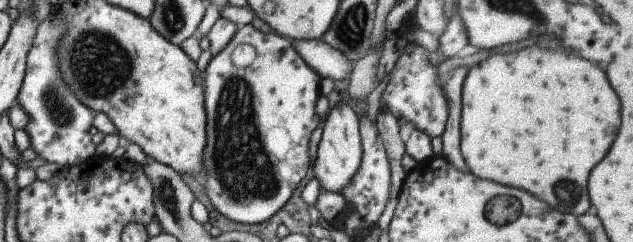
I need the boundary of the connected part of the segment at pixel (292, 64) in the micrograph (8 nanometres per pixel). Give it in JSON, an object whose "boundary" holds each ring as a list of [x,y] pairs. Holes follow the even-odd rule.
{"boundary":[[[252,24],[239,26],[238,31],[235,33],[233,40],[223,49],[217,56],[213,56],[211,63],[205,71],[204,77],[204,109],[206,112],[206,143],[202,154],[202,173],[204,179],[204,189],[206,197],[211,201],[211,206],[227,220],[234,221],[235,223],[242,223],[243,225],[255,225],[263,223],[274,217],[286,204],[297,187],[303,183],[303,179],[307,175],[310,166],[310,138],[315,132],[315,129],[323,123],[319,119],[315,107],[317,101],[321,96],[320,82],[322,78],[300,57],[300,54],[295,50],[294,43],[285,36],[279,36],[274,32],[263,33],[259,29],[255,29]],[[233,51],[249,51],[249,57],[253,55],[251,63],[245,65],[243,61],[233,61]]]}

